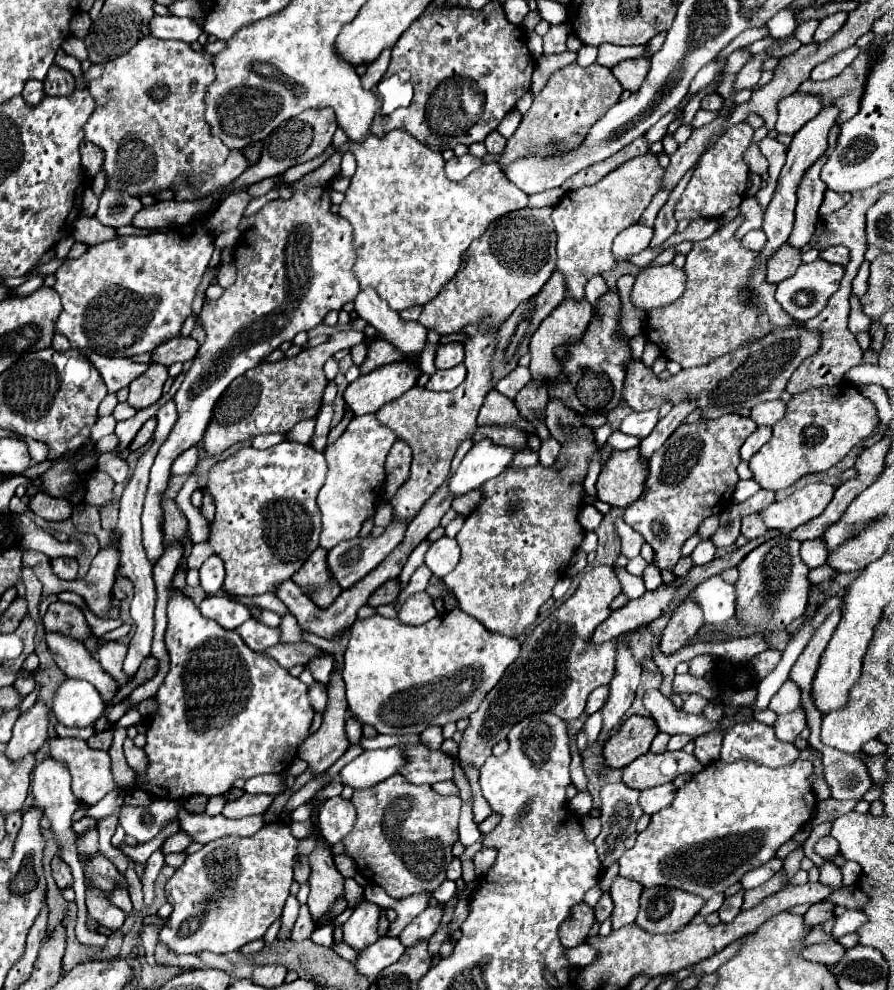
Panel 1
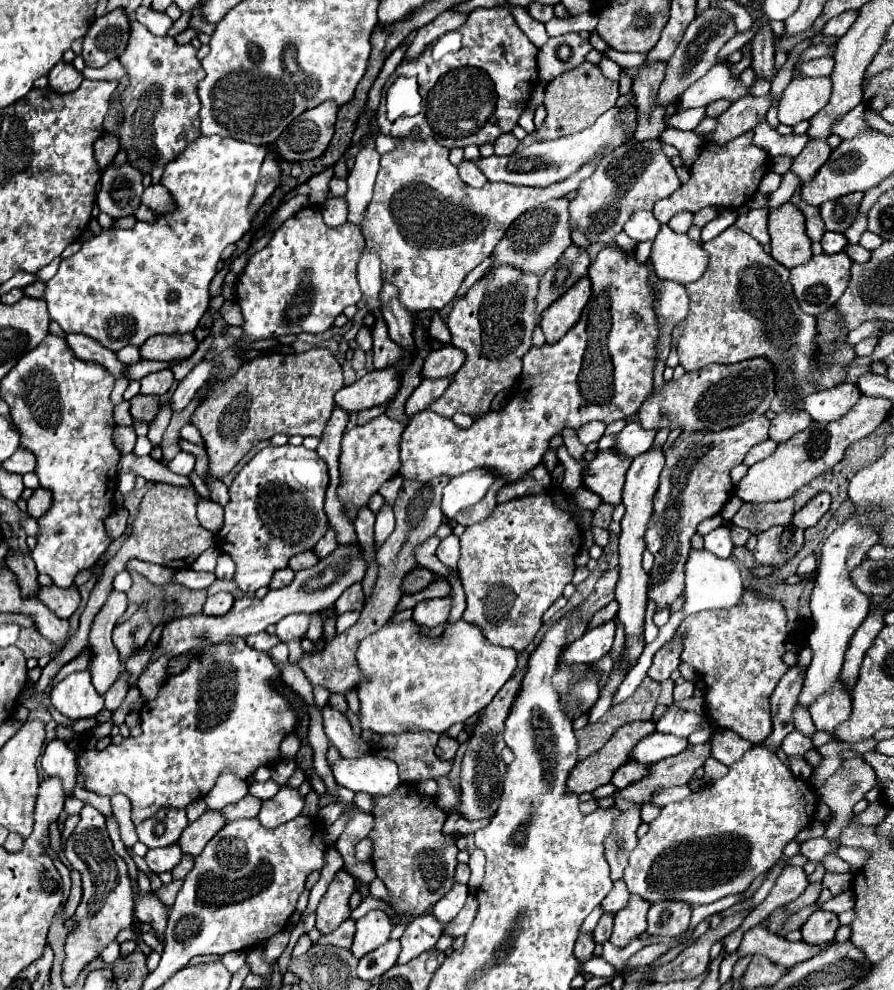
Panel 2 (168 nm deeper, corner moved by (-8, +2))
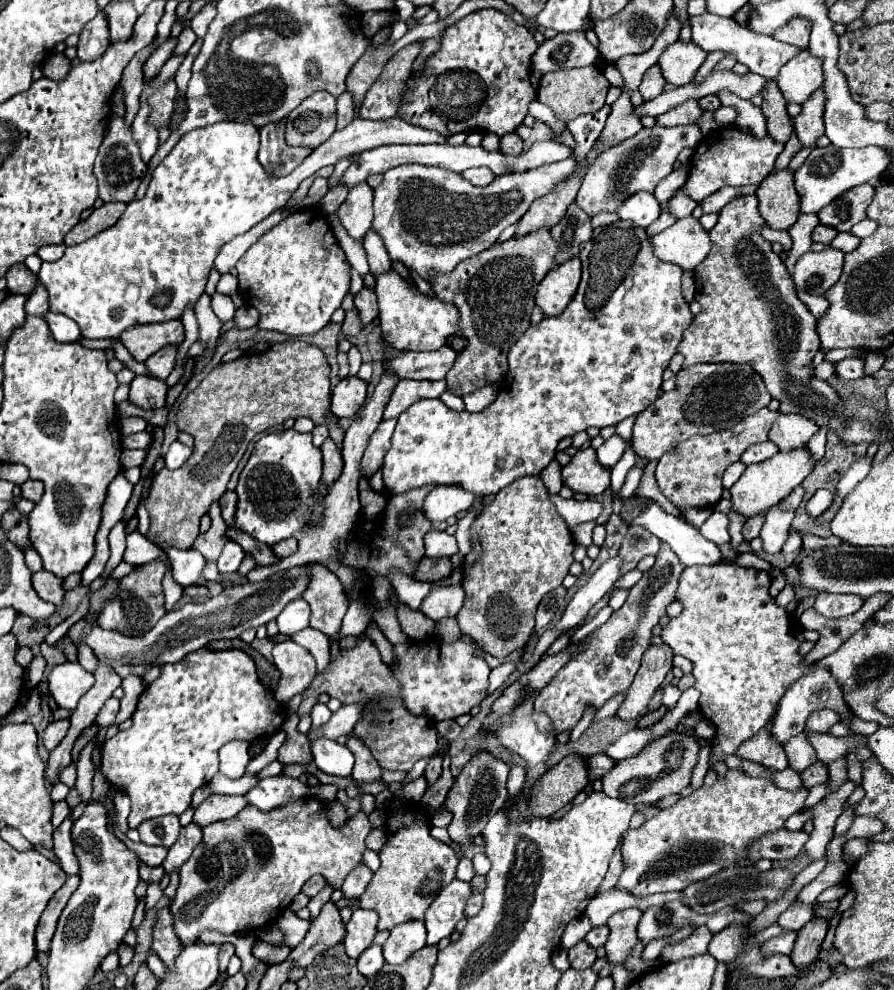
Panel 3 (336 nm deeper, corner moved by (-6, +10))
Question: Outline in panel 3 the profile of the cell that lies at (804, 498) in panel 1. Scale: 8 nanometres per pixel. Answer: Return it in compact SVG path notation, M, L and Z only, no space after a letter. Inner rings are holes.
M819 489L809 501L807 501L807 515L811 517L819 517L831 503L833 503L835 493L827 491L827 489Z

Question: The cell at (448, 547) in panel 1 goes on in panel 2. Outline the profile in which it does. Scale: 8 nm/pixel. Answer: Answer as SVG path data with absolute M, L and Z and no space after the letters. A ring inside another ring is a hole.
M449 535L447 539L443 539L437 547L437 559L449 567L455 567L459 561L459 537L457 535Z

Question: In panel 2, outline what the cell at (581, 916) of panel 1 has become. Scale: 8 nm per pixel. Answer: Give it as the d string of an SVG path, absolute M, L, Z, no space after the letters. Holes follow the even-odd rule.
M587 933L587 935L579 935L579 939L577 939L577 943L575 943L575 957L577 957L577 961L579 963L585 963L587 959L591 959L591 955L593 955L593 949L595 949L595 943L593 943L593 937L591 937L591 933Z

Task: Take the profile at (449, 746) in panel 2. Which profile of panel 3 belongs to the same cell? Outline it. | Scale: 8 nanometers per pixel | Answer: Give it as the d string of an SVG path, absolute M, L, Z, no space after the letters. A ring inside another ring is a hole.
M435 753L431 759L429 759L429 765L427 765L427 771L425 771L425 777L427 777L427 783L433 785L437 781L437 777L441 775L441 763L443 763L443 755L441 753Z

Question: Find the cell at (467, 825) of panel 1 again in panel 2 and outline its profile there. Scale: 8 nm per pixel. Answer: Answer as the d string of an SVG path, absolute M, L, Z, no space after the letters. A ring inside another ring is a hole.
M475 849L471 853L471 861L469 861L469 867L471 867L471 879L469 879L469 887L471 889L477 889L483 881L483 875L485 875L485 855L481 853L481 849Z

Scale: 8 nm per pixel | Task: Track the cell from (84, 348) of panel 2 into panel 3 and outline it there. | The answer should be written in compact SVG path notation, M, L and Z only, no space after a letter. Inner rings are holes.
M49 311L49 313L45 315L45 321L49 323L49 329L51 329L51 333L53 333L53 337L55 337L57 341L75 343L75 341L79 341L79 339L83 337L79 325L77 325L73 319L65 317L65 315L57 315L57 313L51 313L51 311Z

